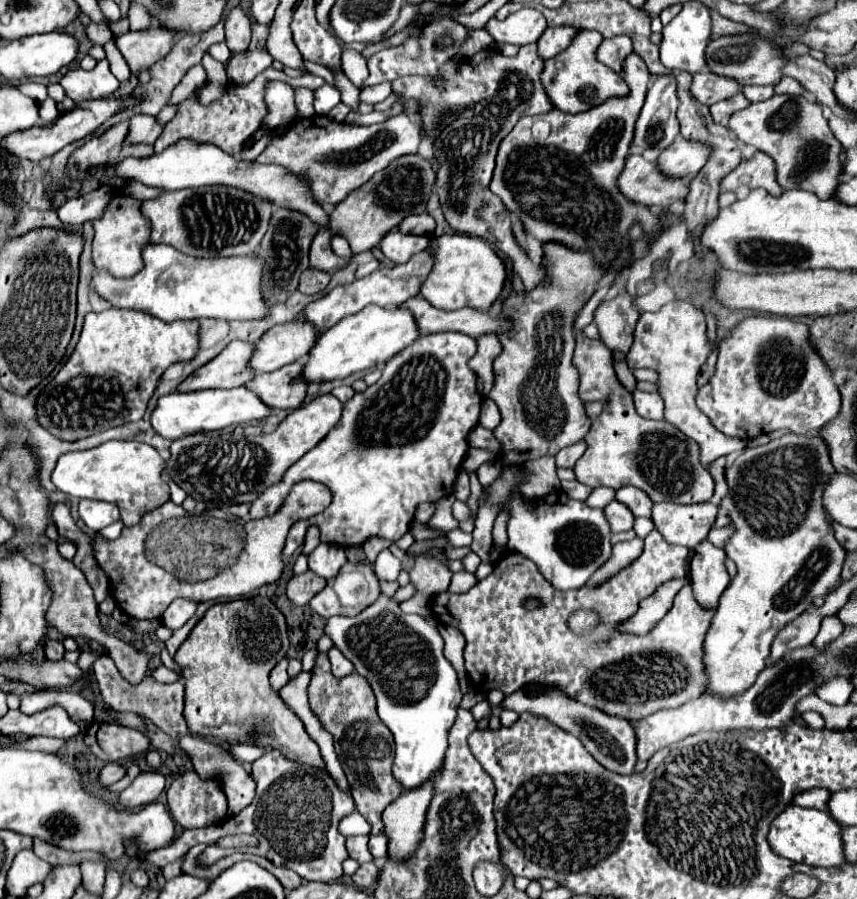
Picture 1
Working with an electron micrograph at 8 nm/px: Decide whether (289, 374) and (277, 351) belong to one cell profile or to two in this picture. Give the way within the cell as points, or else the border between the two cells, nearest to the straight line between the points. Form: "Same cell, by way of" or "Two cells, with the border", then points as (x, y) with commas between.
Two cells, with the border (257, 373), (277, 371), (280, 367), (284, 367), (284, 365), (289, 365), (290, 363), (295, 363), (296, 361), (302, 360)

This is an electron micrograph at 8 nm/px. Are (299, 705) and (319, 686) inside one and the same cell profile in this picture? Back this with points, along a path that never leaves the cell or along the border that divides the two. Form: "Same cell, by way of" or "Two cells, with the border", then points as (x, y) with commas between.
Two cells, with the border (312, 672), (312, 679), (307, 688), (309, 704), (312, 711), (320, 719), (323, 728), (333, 736), (335, 750), (344, 771)

